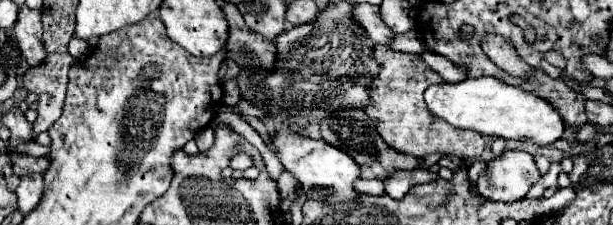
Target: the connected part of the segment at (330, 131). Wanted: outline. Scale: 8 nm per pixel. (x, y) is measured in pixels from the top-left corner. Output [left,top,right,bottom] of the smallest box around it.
[321,111,421,181]

